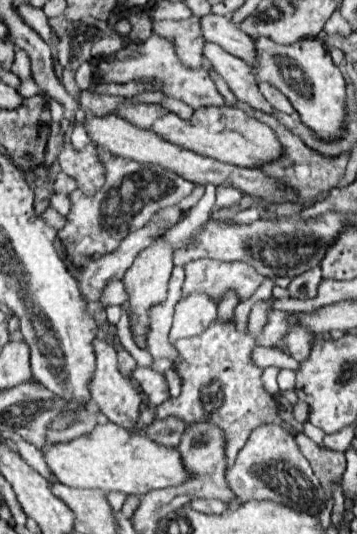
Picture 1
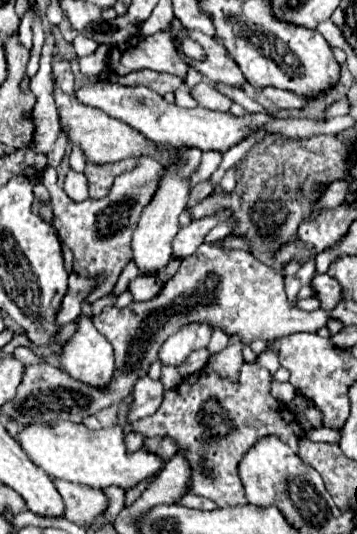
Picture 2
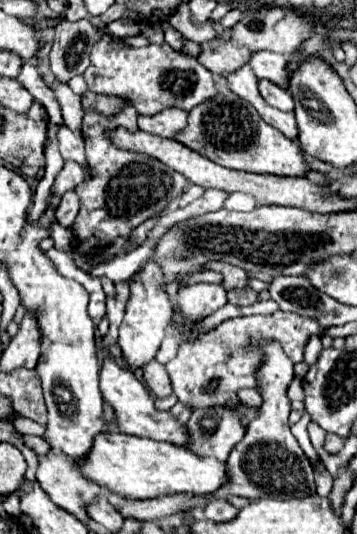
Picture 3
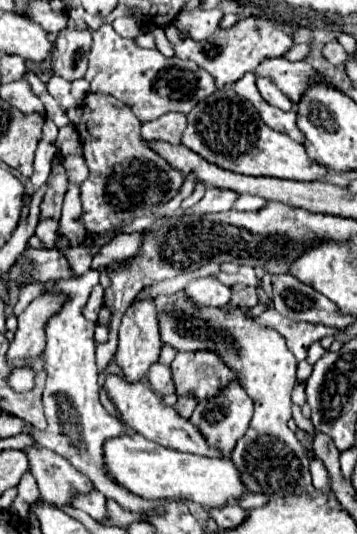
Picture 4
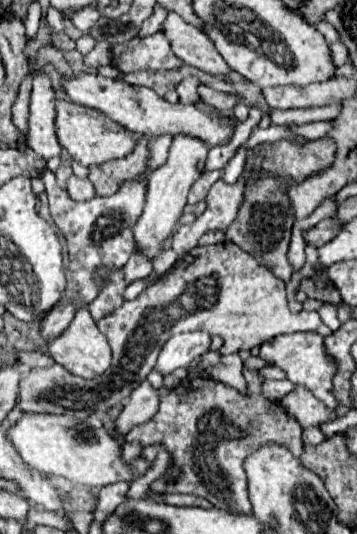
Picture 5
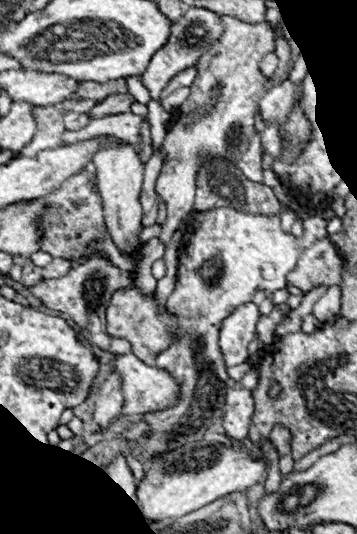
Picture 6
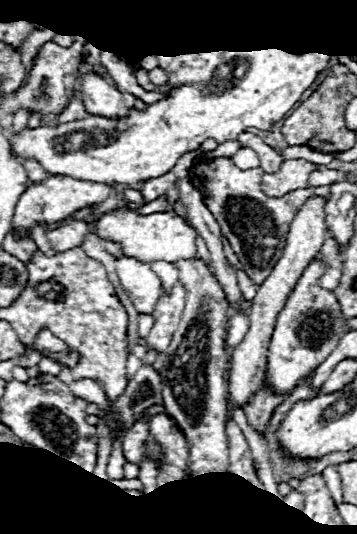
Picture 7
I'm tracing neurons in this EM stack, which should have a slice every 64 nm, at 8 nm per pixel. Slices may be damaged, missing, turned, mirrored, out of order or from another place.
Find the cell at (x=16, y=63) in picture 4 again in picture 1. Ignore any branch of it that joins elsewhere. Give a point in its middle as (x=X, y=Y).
(x=5, y=52)

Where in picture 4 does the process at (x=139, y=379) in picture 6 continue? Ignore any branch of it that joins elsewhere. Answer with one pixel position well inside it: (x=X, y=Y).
(x=142, y=408)

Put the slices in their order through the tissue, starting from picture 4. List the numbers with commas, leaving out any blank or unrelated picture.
4, 3, 7, 1, 2, 5, 6

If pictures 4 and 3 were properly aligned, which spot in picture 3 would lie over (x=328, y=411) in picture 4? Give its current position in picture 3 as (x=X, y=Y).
(x=328, y=411)

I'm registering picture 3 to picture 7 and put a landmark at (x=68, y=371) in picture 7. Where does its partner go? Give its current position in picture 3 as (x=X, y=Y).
(x=291, y=366)

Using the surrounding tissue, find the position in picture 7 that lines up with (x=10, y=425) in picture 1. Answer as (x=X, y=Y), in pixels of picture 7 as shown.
(x=37, y=84)

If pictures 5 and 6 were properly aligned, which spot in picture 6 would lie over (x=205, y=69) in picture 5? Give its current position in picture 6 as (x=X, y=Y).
(x=77, y=97)

